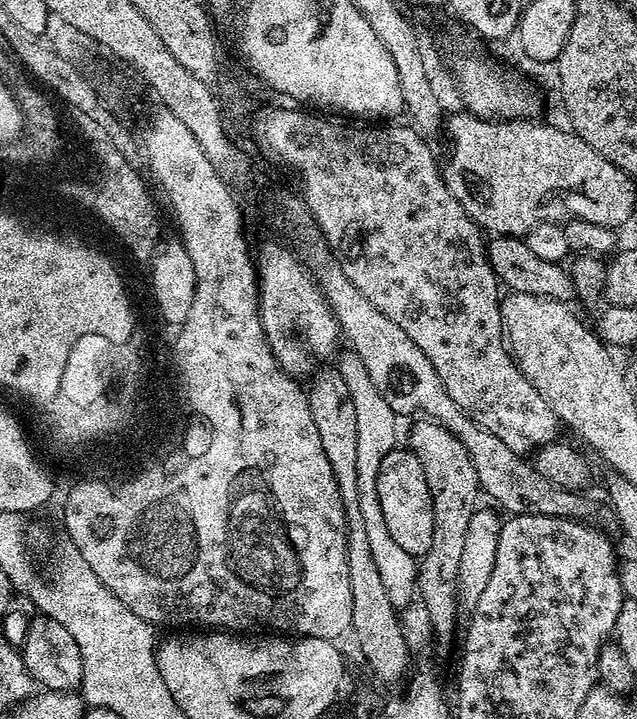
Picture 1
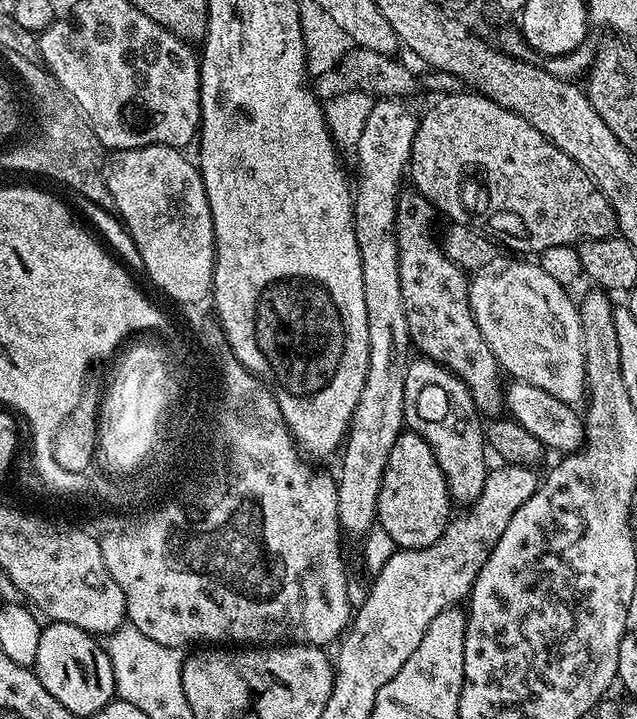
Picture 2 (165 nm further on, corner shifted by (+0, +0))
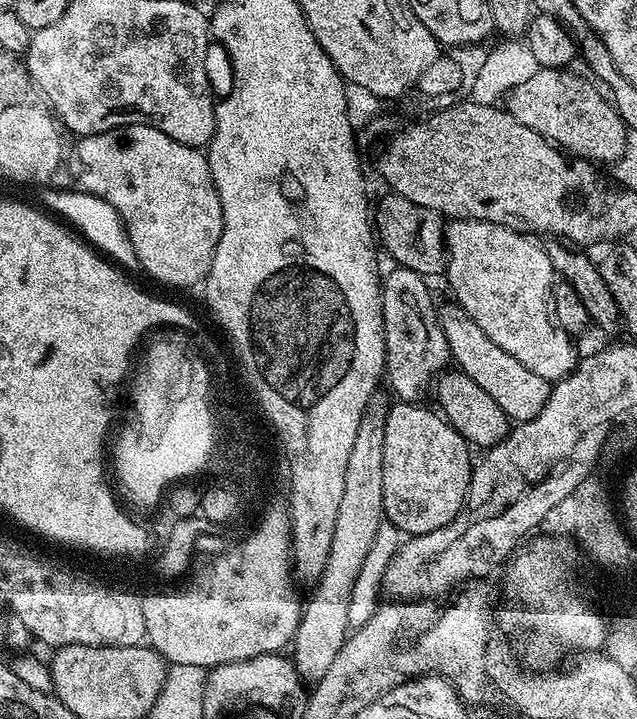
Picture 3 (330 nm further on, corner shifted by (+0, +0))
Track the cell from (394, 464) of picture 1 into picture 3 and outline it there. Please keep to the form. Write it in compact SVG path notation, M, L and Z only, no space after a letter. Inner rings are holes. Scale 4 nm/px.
M396 402L388 409L388 417L386 418L386 434L382 442L382 502L384 503L384 515L386 520L394 525L400 533L405 537L421 536L422 534L430 534L430 530L438 530L442 526L446 526L451 520L464 509L464 499L468 497L468 487L472 481L472 470L474 467L474 456L470 451L469 445L465 444L462 439L439 411L431 412L428 408L423 408L420 402Z

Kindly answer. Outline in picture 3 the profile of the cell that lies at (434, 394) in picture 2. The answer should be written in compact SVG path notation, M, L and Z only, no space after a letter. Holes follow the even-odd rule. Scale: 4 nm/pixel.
M392 266L382 276L380 297L382 298L382 318L384 319L384 376L386 384L392 387L395 399L400 402L416 402L424 391L431 389L434 378L449 367L448 343L446 334L442 334L440 323L436 317L437 305L432 304L432 296L428 293L429 281L415 273L414 270Z

